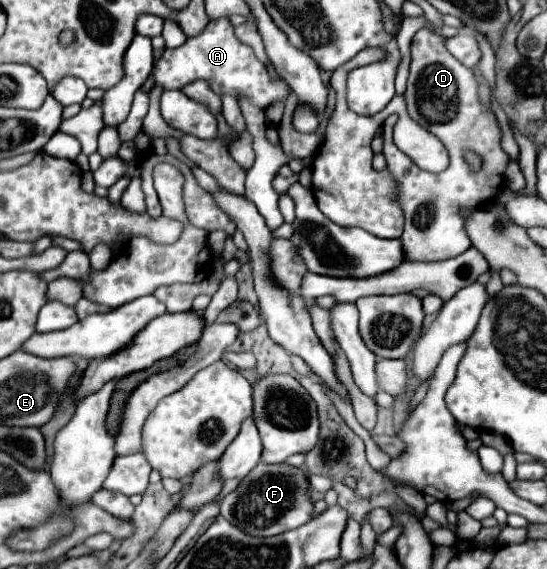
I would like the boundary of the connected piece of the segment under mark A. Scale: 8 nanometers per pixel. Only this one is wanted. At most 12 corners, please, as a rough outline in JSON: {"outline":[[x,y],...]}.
{"outline":[[227,18],[165,48],[153,88],[199,78],[259,108],[287,100]]}

